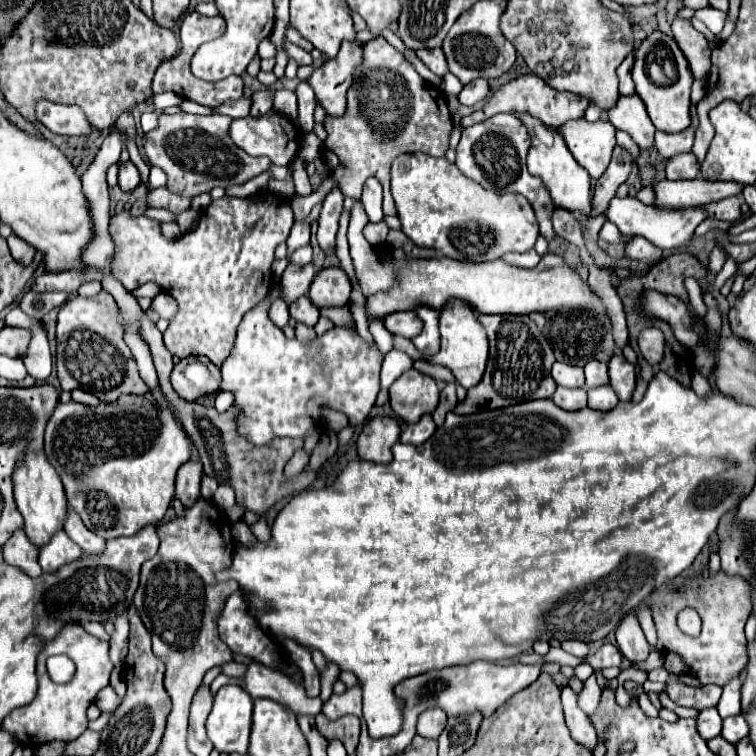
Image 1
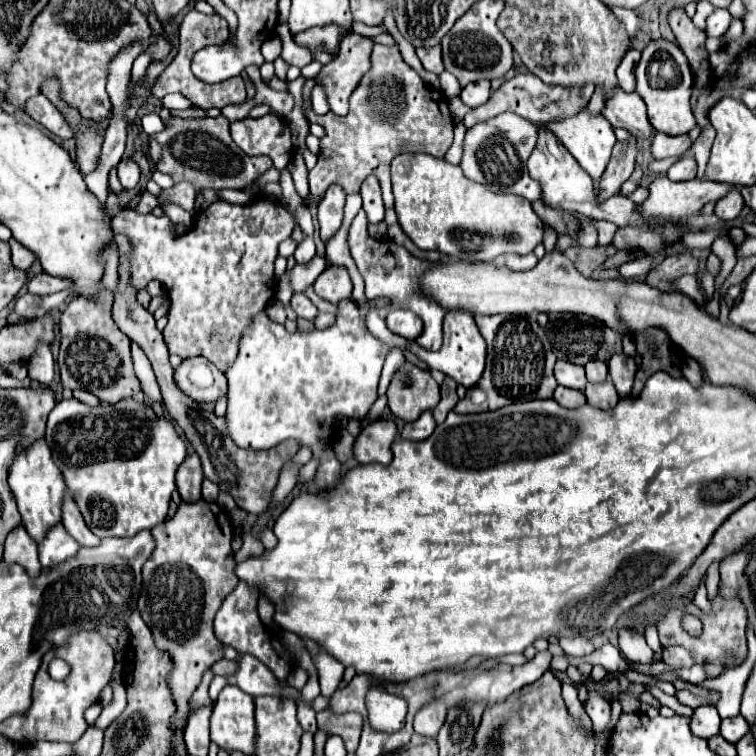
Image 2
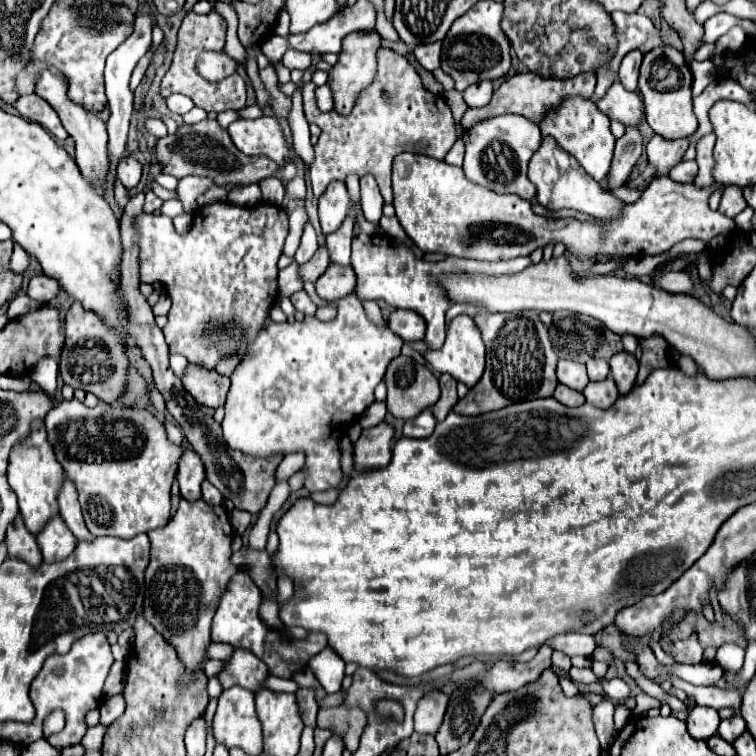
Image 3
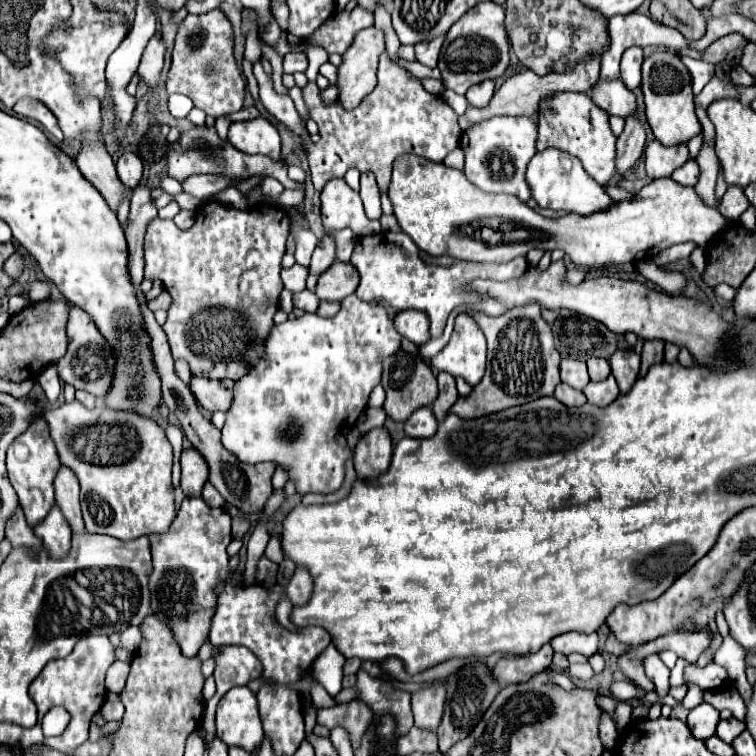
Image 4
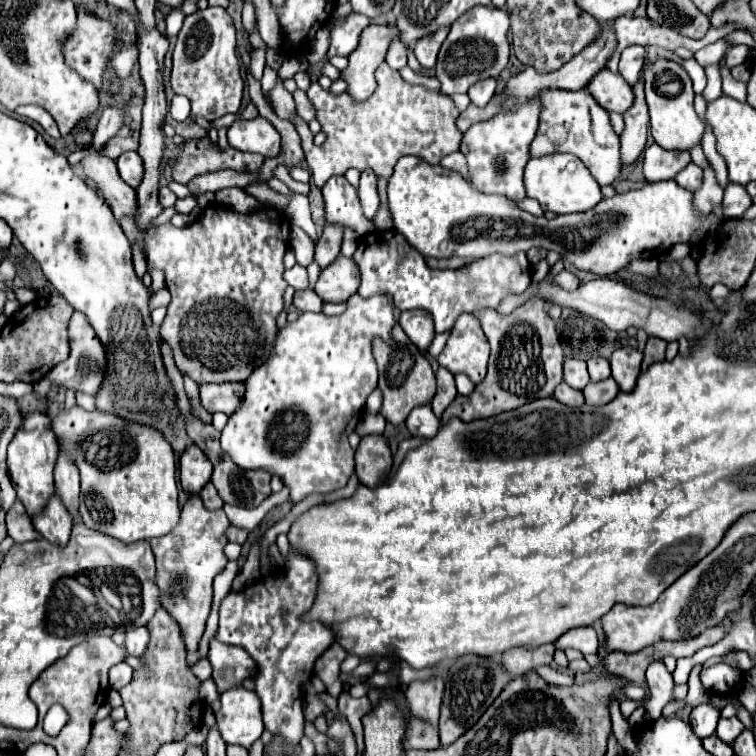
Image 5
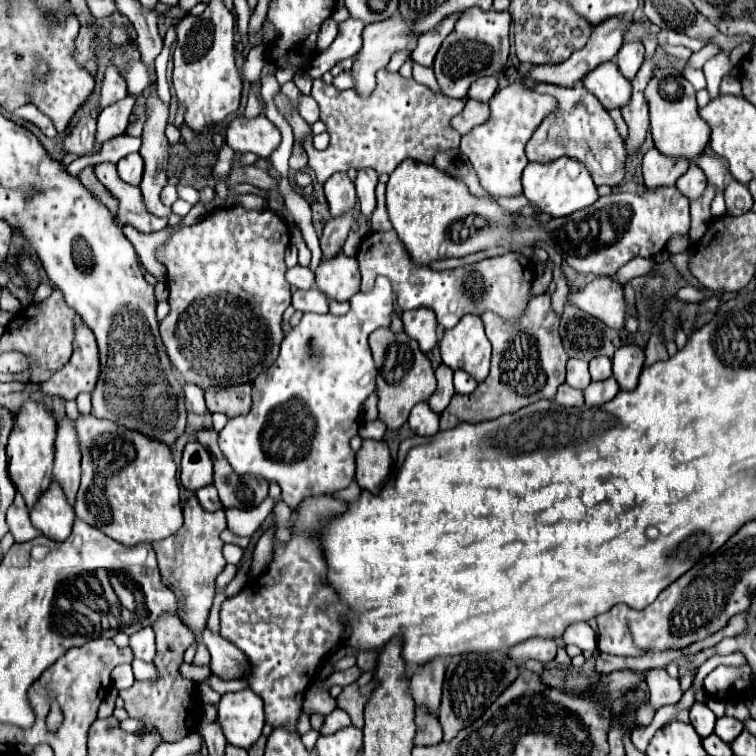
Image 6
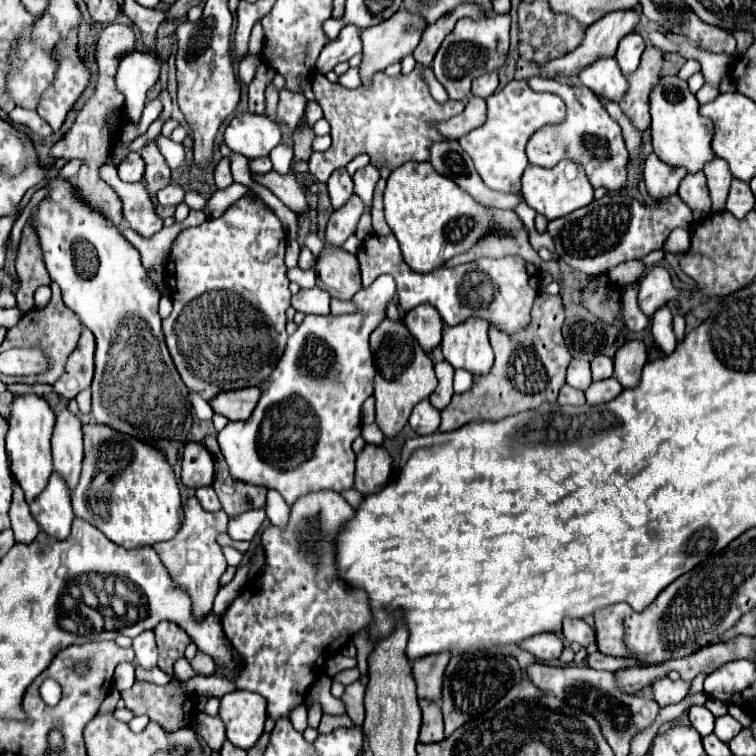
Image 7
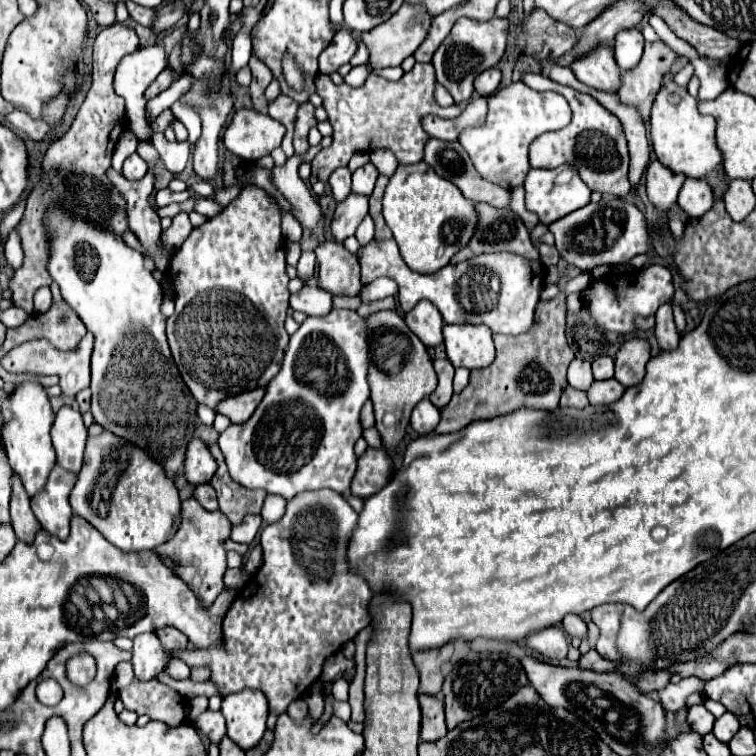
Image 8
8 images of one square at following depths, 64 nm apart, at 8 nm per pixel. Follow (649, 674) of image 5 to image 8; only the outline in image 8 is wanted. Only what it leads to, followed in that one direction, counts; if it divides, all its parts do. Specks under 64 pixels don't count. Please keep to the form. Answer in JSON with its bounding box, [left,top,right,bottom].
[658,678,704,710]

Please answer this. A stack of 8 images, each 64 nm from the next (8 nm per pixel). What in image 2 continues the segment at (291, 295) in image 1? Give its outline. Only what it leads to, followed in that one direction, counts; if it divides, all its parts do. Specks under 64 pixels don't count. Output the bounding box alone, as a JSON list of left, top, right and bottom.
[288,256,326,294]

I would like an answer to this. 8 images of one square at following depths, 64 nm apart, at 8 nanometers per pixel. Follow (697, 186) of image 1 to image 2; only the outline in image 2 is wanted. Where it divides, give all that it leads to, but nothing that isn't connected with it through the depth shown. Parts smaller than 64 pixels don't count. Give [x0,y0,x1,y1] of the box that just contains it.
[640,176,734,232]

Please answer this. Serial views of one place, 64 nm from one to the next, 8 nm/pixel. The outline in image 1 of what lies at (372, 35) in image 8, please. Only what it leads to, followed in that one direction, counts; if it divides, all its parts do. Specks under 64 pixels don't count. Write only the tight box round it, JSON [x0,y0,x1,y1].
[308,42,362,116]

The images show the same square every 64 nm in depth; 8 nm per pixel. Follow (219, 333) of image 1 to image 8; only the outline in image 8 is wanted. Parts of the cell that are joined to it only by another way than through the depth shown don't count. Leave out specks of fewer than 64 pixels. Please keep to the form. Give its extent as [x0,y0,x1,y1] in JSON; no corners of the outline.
[166,186,290,408]

